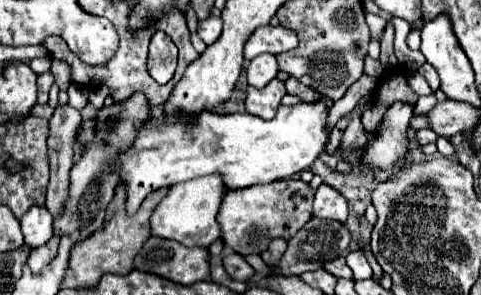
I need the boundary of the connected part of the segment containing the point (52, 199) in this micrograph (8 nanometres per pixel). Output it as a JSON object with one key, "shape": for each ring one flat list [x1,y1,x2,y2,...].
{"shape":[[58,105,52,119,50,119,50,133,48,133,48,161,50,161,50,183,46,193,46,209,54,219,58,219,64,213,64,205,68,199,68,173,70,167,76,161,76,137,82,123,82,115,78,109,70,105]]}

